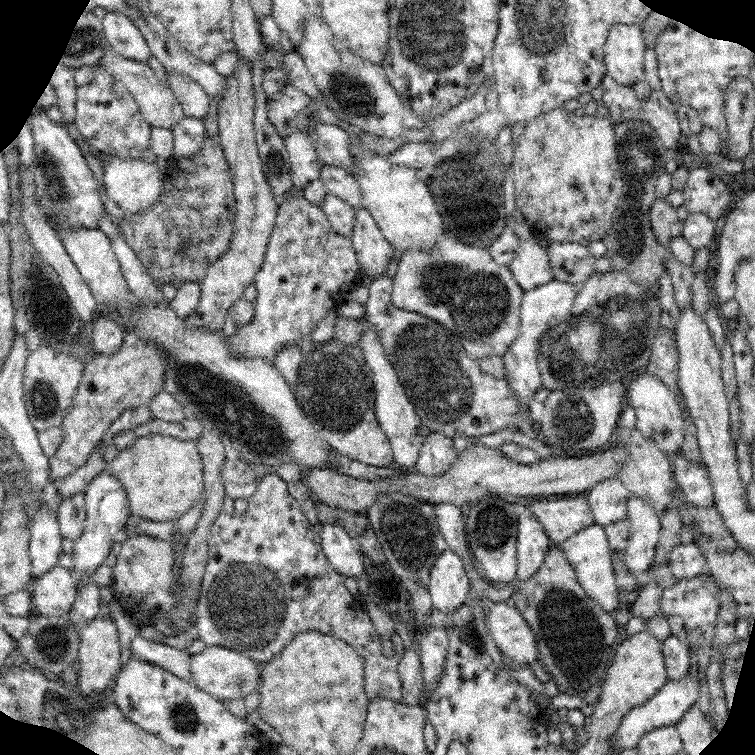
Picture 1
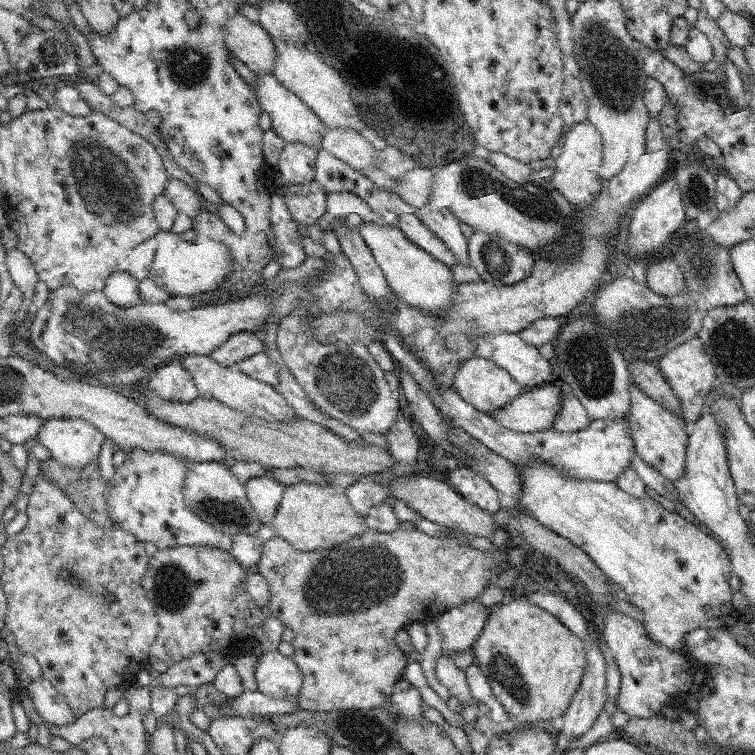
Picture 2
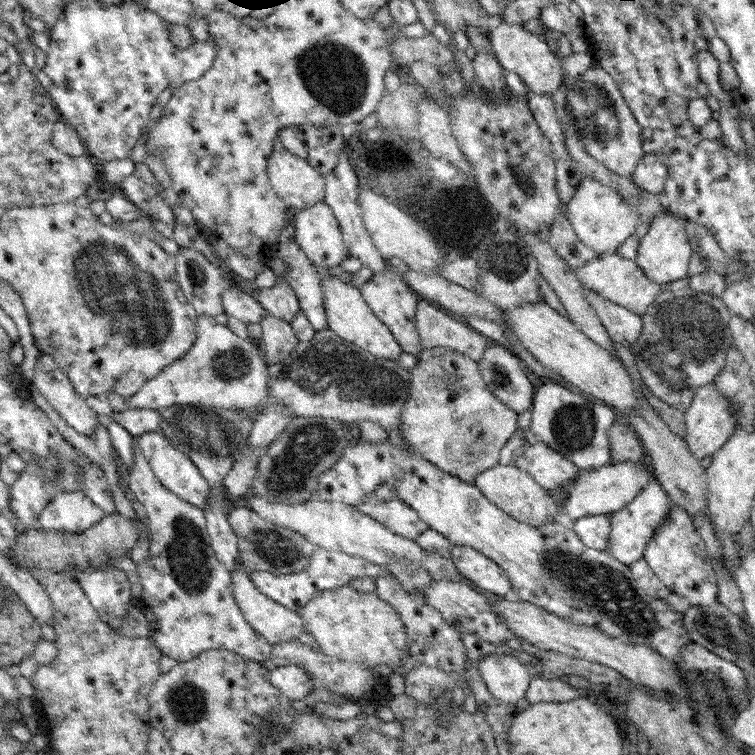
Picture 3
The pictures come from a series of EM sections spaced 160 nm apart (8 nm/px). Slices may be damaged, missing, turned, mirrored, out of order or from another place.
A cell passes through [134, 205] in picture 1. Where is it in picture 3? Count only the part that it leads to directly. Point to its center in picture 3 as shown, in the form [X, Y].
[222, 371]

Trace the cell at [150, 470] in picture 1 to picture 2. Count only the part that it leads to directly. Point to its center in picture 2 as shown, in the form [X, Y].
[313, 518]

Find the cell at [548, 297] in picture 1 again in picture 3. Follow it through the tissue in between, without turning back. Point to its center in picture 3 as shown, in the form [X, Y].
[605, 220]

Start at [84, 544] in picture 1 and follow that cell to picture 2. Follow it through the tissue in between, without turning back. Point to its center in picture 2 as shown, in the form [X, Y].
[264, 493]

